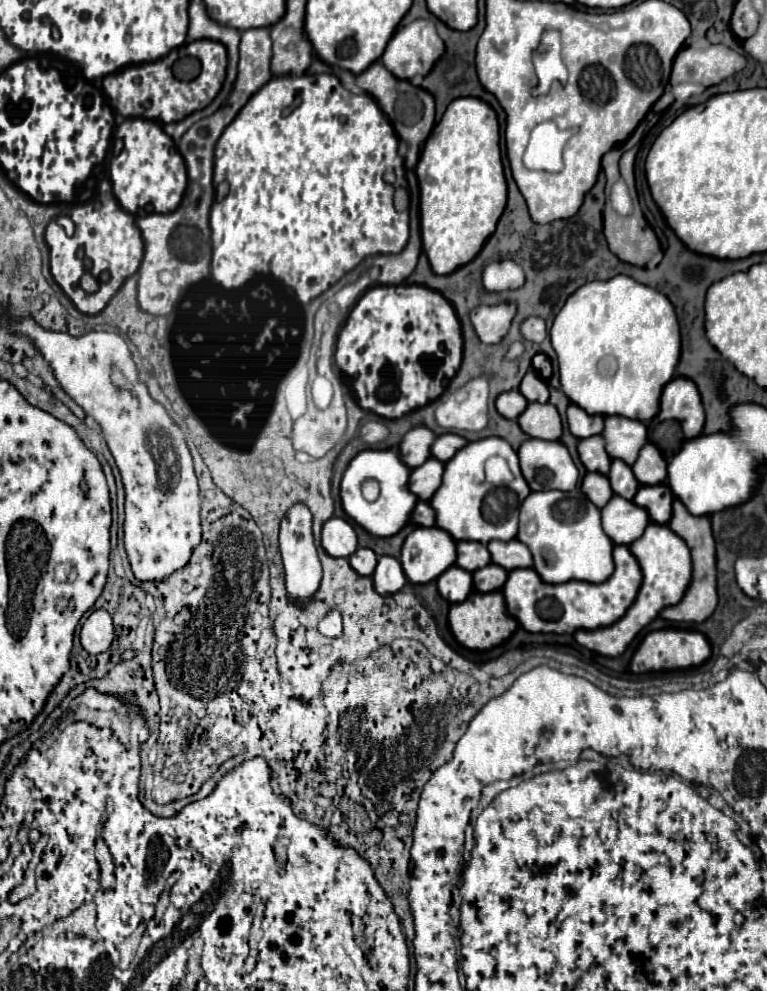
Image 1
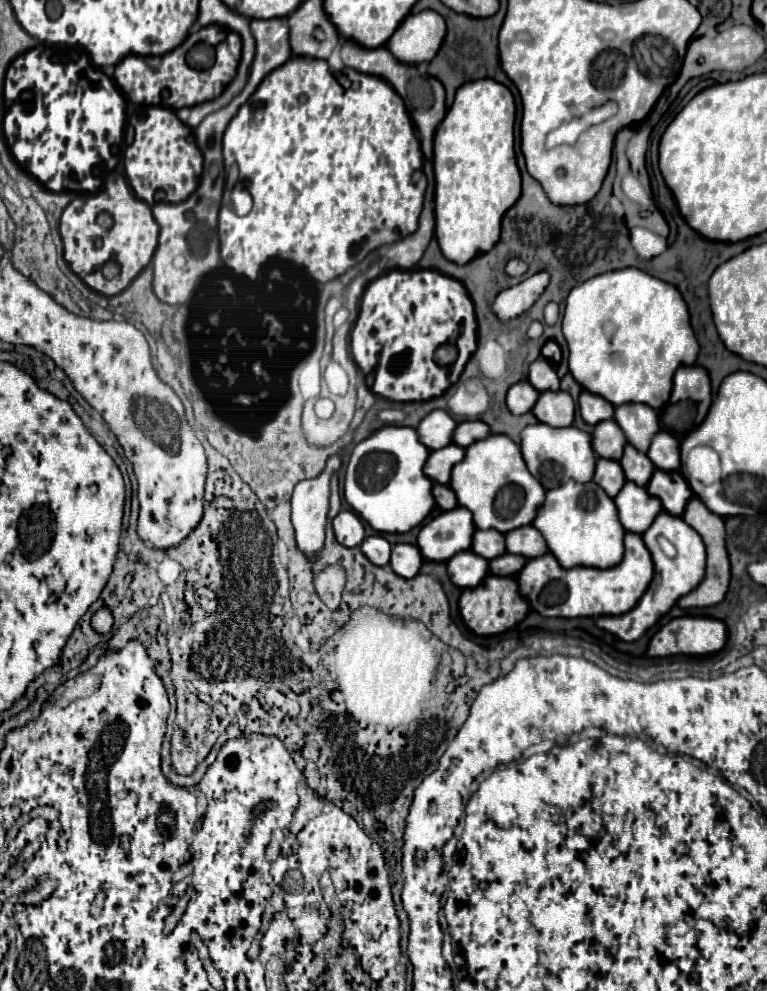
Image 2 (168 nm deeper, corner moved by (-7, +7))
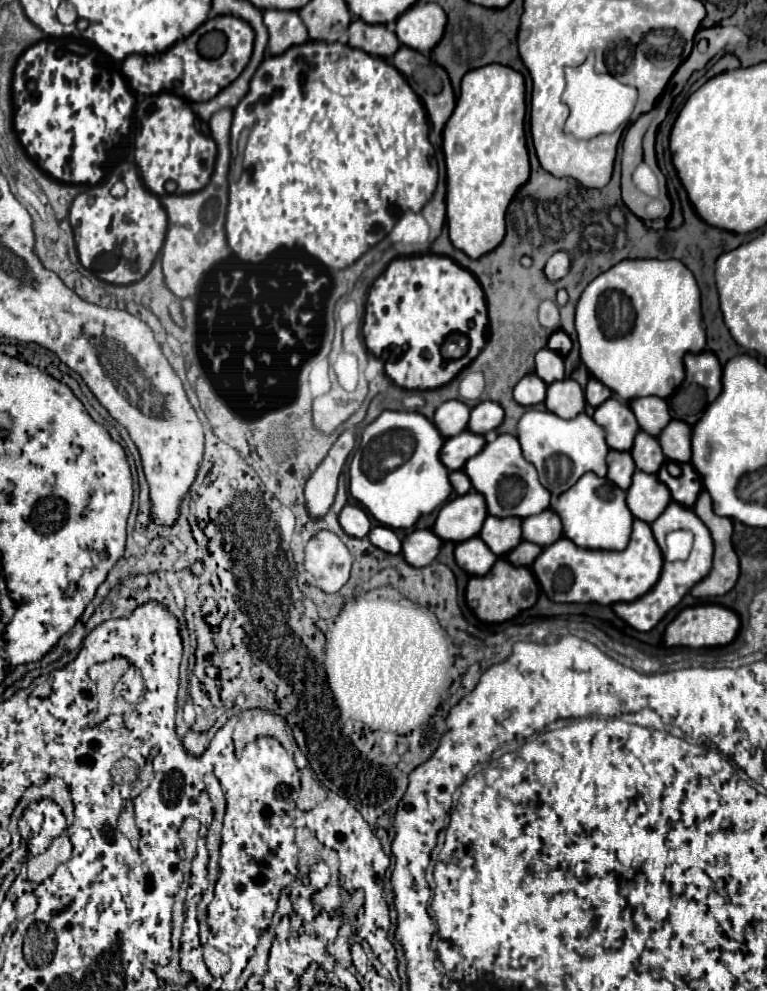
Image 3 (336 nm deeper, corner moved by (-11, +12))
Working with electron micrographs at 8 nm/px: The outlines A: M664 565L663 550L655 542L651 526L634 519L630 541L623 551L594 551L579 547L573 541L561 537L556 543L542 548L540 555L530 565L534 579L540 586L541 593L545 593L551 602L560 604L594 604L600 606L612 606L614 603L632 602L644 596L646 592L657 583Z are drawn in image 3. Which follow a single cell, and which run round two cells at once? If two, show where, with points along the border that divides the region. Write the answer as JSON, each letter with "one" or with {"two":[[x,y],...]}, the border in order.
{"A":"one"}

